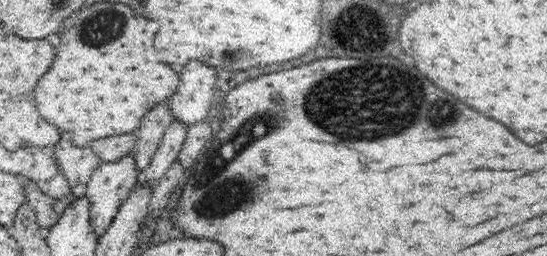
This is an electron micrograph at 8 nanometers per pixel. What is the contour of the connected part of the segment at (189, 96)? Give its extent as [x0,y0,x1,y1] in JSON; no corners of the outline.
[171,61,217,126]

